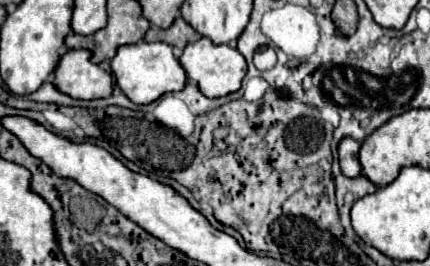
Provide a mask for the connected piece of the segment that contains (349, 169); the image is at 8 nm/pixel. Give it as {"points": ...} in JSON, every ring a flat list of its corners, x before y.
{"points":[[344,138,338,146,340,170,348,178,358,178,362,174,362,166,358,162,358,150,360,150,360,142,356,142,354,138]]}

